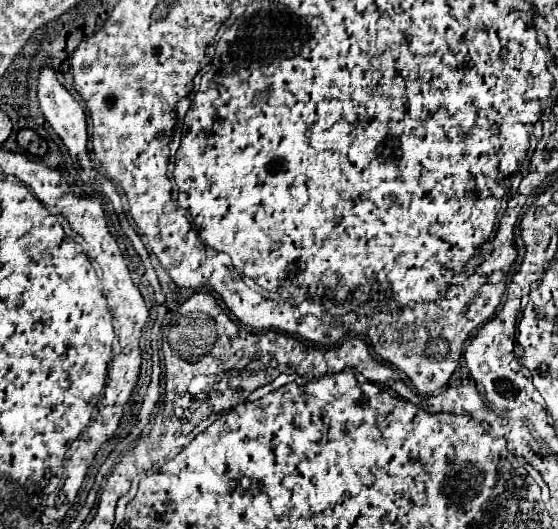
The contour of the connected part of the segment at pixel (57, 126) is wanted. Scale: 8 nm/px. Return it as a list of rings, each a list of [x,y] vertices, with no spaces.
[[[43,68],[39,74],[39,102],[41,110],[55,130],[55,134],[67,146],[73,164],[81,166],[87,154],[87,122],[81,104],[59,84],[51,68]]]

